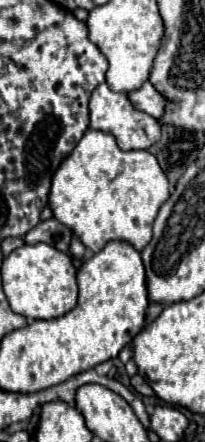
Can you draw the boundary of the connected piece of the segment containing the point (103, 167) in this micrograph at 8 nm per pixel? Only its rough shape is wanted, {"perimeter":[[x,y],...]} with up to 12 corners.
{"perimeter":[[89,129],[49,207],[81,243],[141,251],[169,179]]}

